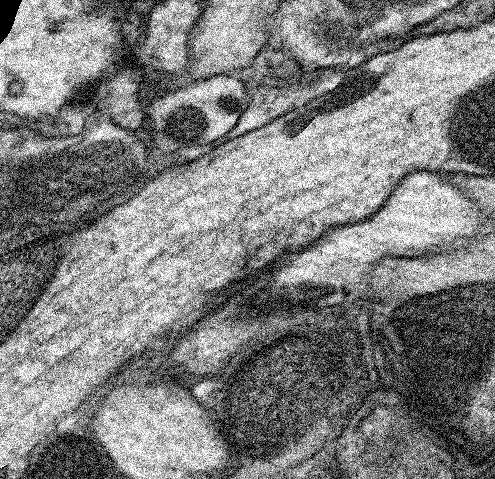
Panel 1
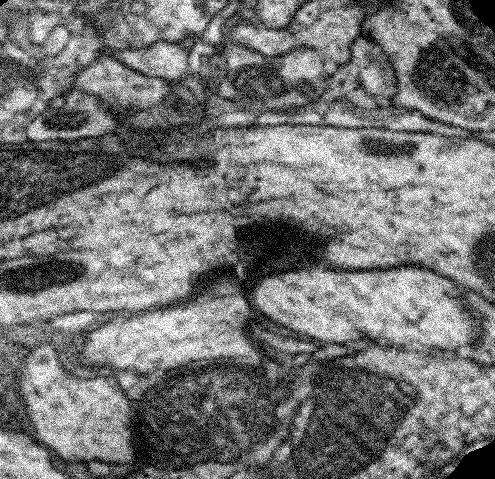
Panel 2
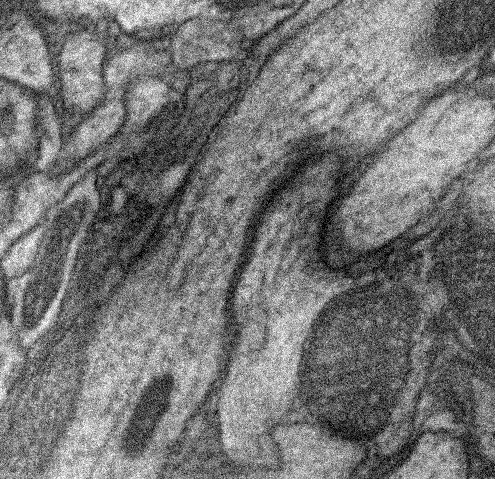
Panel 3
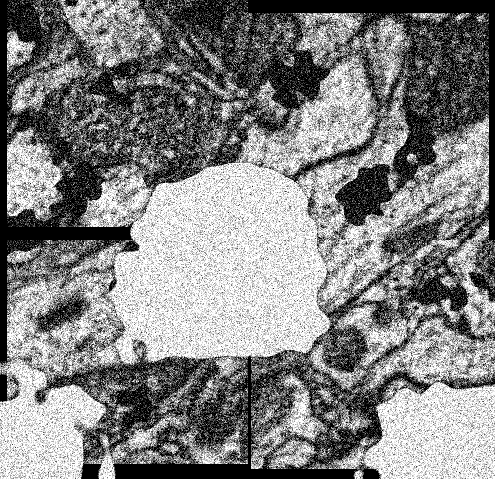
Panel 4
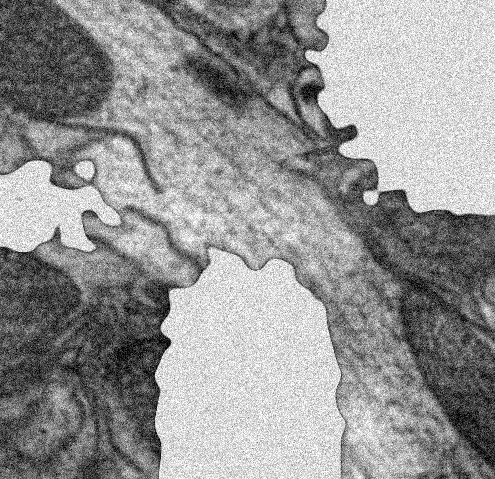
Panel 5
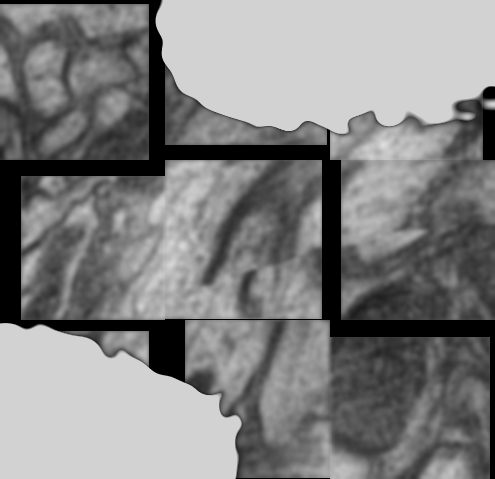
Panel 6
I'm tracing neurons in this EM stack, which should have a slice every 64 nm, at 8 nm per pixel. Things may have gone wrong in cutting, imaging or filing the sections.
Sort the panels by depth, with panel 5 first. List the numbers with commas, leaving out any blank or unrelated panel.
5, 1, 4, 2, 6, 3

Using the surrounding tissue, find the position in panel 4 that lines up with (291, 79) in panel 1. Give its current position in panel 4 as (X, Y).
(433, 272)

